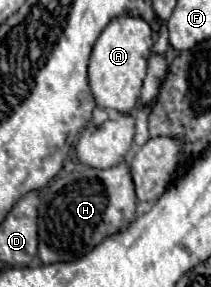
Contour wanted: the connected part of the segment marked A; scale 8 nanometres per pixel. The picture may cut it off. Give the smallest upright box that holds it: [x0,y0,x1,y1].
[88,17,152,115]

